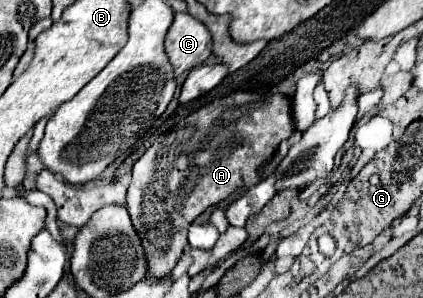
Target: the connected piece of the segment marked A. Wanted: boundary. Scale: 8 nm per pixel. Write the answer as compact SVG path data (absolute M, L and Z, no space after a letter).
M233 92L179 120L167 134L159 136L151 144L151 148L135 162L133 180L127 190L127 210L131 214L133 228L145 246L145 256L149 258L145 274L147 280L161 280L171 274L187 246L189 224L205 212L205 208L227 200L239 188L255 186L261 180L257 172L259 166L273 156L279 142L289 138L291 132L293 116L285 94L259 96L251 92Z

